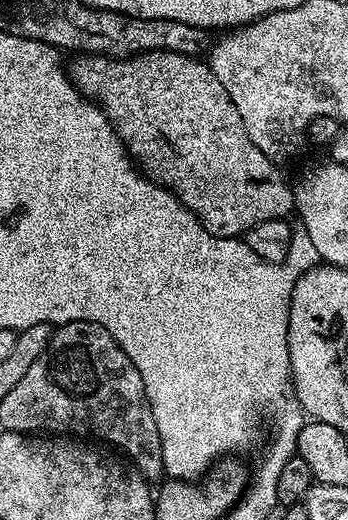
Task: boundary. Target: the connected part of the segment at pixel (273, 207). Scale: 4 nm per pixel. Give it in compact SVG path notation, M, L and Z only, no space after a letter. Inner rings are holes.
M145 51L141 55L128 55L126 59L113 59L106 55L90 53L80 54L76 59L79 60L69 67L72 83L82 95L96 103L105 113L105 117L119 134L119 140L126 147L127 154L137 164L138 170L142 171L148 179L158 183L160 187L171 190L203 222L204 229L210 231L212 235L220 235L226 239L243 237L253 225L261 224L262 221L288 218L294 212L295 197L292 184L287 183L284 175L277 169L278 164L267 154L262 153L261 149L249 139L248 133L245 132L245 121L241 121L241 113L237 113L237 105L233 105L229 93L225 93L225 85L217 81L210 66L202 58L183 55L180 51Z

